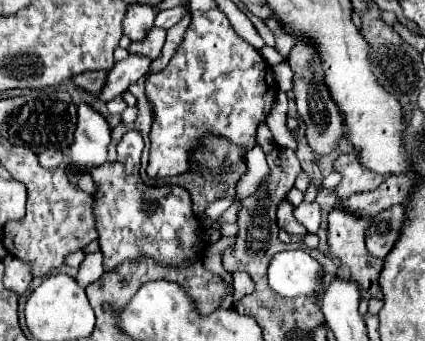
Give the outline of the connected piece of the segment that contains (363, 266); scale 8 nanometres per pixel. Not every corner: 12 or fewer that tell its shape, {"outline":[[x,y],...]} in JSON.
{"outline":[[329,213],[329,253],[363,293],[381,297],[383,259],[365,249],[371,219]]}

